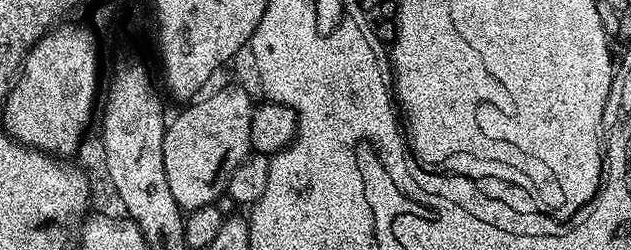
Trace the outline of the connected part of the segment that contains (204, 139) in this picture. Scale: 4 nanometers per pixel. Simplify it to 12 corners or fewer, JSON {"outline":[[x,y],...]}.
{"outline":[[209,91],[167,121],[185,213],[216,204],[252,152],[254,99]]}

